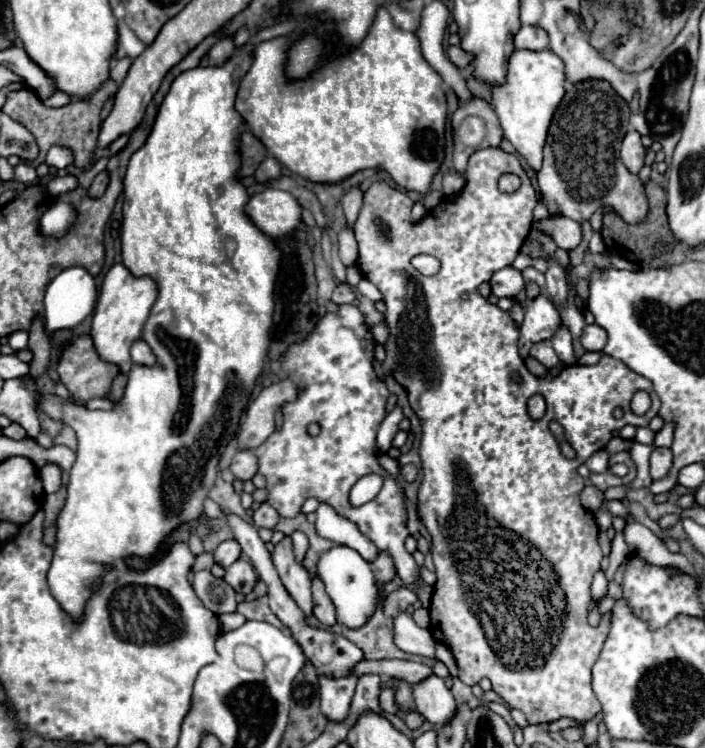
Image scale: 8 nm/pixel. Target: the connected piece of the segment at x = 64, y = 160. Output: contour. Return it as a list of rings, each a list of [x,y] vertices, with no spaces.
[[[54,147],[54,151],[48,153],[46,163],[52,165],[52,167],[58,167],[58,169],[64,169],[72,163],[72,153],[64,151],[64,147]]]

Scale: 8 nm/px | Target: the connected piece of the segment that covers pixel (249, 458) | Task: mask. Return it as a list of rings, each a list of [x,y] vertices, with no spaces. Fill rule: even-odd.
[[[250,449],[248,451],[238,451],[234,455],[232,463],[230,463],[230,471],[240,481],[252,479],[256,475],[256,455]]]

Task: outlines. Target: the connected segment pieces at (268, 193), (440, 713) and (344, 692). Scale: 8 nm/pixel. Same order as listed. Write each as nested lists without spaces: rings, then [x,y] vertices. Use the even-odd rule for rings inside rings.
[[[272,187],[254,193],[244,205],[244,213],[268,237],[288,235],[302,221],[298,201],[290,193]]]
[[[430,675],[412,687],[416,709],[424,715],[426,721],[434,725],[448,723],[456,713],[456,701],[450,689],[444,685],[444,679]]]
[[[320,675],[320,701],[322,701],[322,713],[330,721],[344,721],[350,709],[350,701],[354,695],[356,687],[356,675],[346,675],[346,677],[326,677]]]

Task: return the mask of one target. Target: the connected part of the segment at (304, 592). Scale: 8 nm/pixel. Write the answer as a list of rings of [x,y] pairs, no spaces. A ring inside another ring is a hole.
[[[284,537],[274,553],[272,559],[276,563],[278,575],[290,593],[290,597],[296,601],[296,605],[304,611],[306,617],[312,615],[312,593],[310,593],[310,575],[304,569],[302,563],[296,563],[294,551],[292,551],[292,541],[290,537]]]

